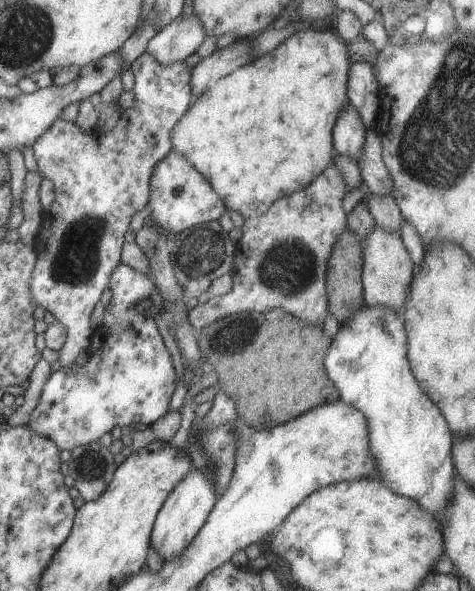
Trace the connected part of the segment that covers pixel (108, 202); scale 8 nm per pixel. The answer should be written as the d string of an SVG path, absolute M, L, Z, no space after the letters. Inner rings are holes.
M141 53L129 69L133 74L133 104L123 110L111 130L100 133L99 129L85 133L75 123L57 118L32 144L37 172L43 179L49 179L54 188L54 197L49 208L43 212L42 226L33 246L36 261L30 280L30 299L35 306L51 312L55 320L66 328L66 339L58 350L61 367L71 366L81 348L87 350L89 335L89 314L101 292L109 287L111 271L120 263L123 234L129 228L129 220L135 213L146 215L149 177L153 167L170 152L171 127L193 102L190 87L190 68L185 61L162 65L150 54Z

